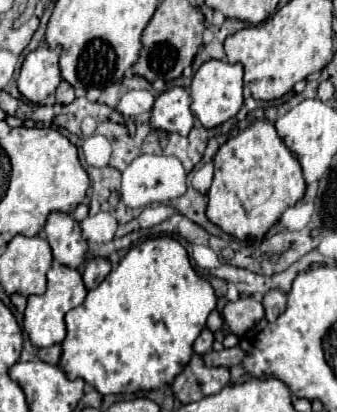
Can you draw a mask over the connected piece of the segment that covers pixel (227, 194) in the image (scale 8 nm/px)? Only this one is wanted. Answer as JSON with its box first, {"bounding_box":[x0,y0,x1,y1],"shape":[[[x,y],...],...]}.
{"bounding_box":[207,122,305,240],"shape":[[[255,122],[229,138],[213,162],[215,178],[207,192],[207,218],[239,240],[261,240],[281,214],[305,194],[301,164],[279,138],[273,122]]]}

